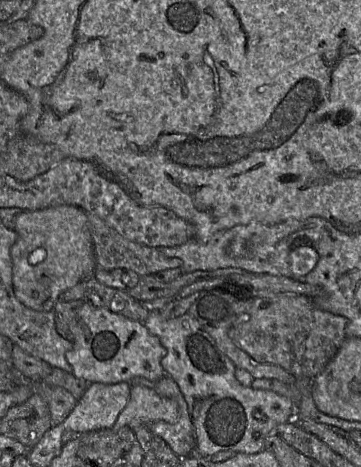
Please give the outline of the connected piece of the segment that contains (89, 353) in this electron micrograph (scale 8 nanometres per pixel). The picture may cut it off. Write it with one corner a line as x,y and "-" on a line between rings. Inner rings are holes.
84,300
73,325
73,335
73,347
65,357
73,368
73,375
88,383
115,384
130,382
136,377
155,382
165,375
161,360
167,350
142,322

